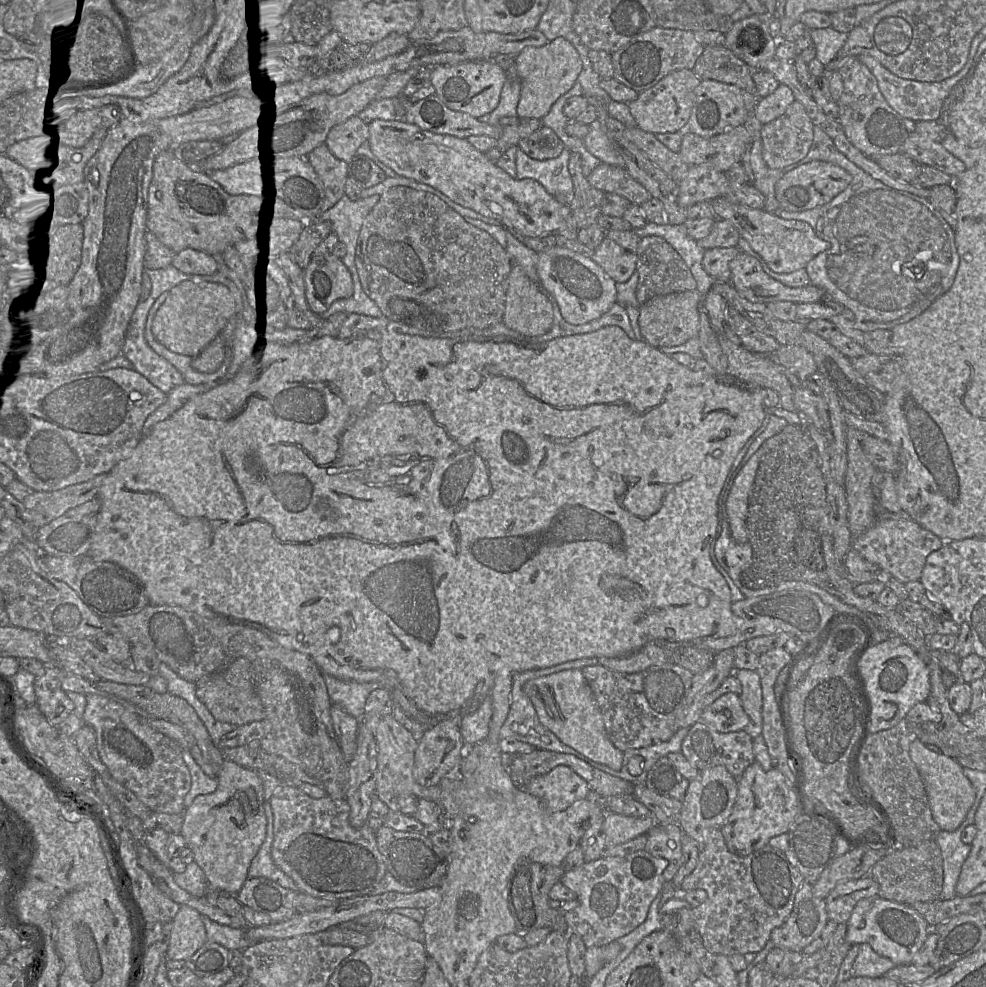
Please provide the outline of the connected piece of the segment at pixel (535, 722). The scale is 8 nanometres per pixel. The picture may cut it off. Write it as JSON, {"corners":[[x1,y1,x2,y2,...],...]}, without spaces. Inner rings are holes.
{"corners":[[582,658,578,660,564,662,548,668,541,668,541,669,534,669,534,670,527,670,527,671,513,673,510,710,507,719,501,729,500,739,512,737,519,741,528,743,538,749,555,751,555,752,571,754,571,755,573,755,573,752,575,752,581,755,580,752,563,743,552,731,550,731,540,722,539,717,536,713,536,710,531,700,523,690,523,686,526,682,528,682,531,679,547,676,567,669,576,668,582,670,582,668,586,666,592,666,596,664,598,664,597,658]]}

